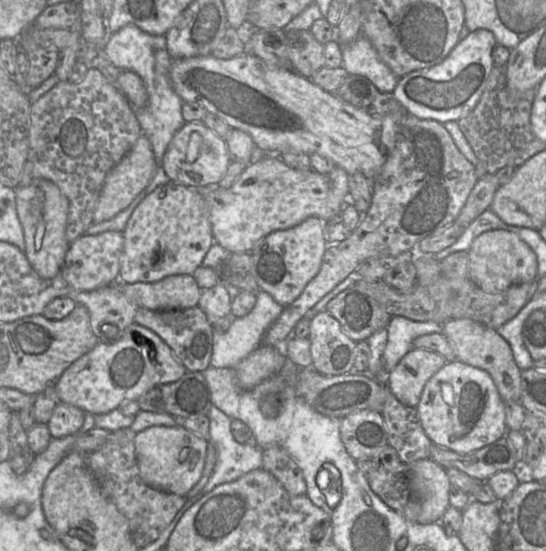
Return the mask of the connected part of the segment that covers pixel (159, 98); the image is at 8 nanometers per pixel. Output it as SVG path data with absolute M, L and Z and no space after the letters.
M127 24L118 31L109 33L102 53L94 59L92 64L89 64L89 67L96 67L100 70L105 78L120 91L117 78L123 70L137 73L146 86L149 95L147 106L134 108L133 111L140 123L142 134L149 139L152 145L156 161L155 174L144 189L147 195L158 186L167 184L170 181L163 168L163 156L174 134L186 123L181 111L183 100L176 93L171 80L170 69L172 61L173 59L167 50L165 35L152 35L134 24Z

